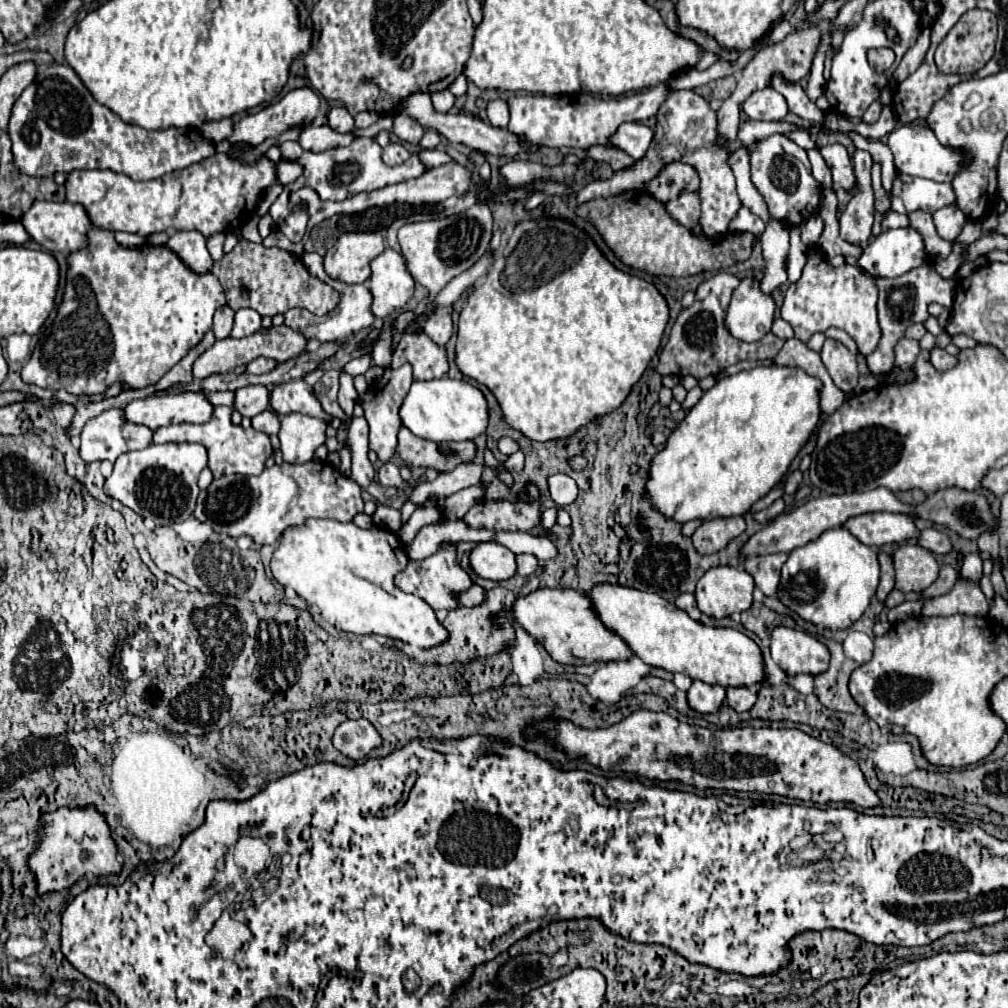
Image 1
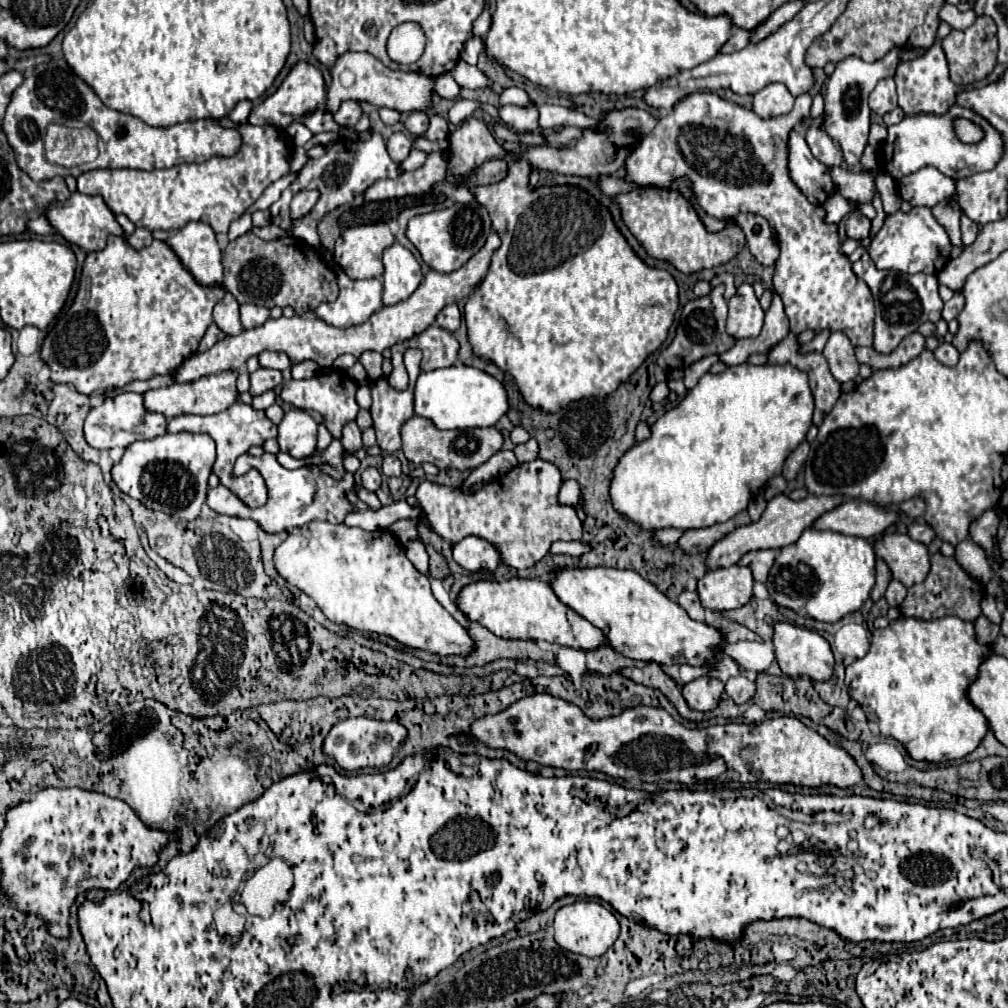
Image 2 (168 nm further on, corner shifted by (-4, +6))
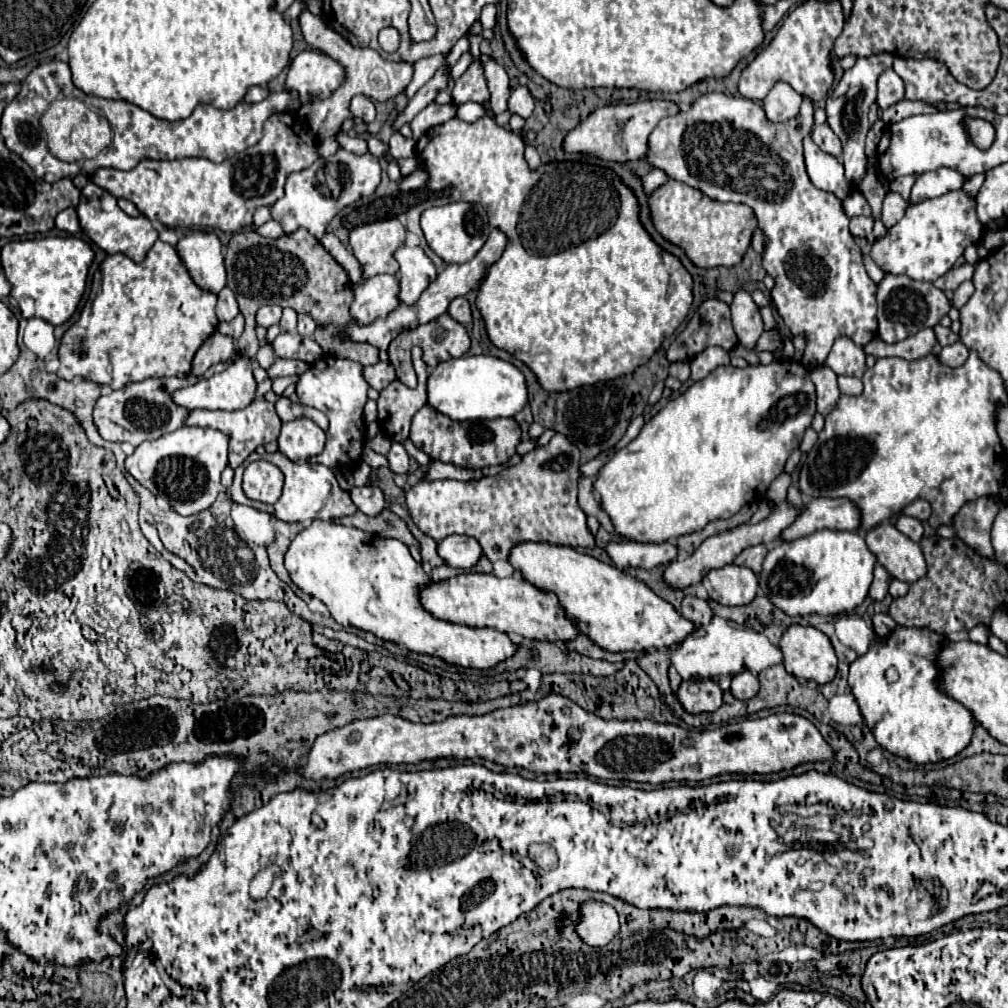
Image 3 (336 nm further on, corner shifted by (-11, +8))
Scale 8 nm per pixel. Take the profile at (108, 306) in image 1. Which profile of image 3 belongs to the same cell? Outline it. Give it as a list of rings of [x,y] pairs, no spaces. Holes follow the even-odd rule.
[[[157,241],[141,263],[131,261],[123,253],[109,255],[97,271],[79,319],[61,337],[61,367],[57,375],[65,381],[87,379],[97,385],[109,385],[111,389],[123,389],[127,383],[145,381],[149,377],[187,377],[195,351],[215,333],[219,325],[215,305],[217,295],[195,285],[177,255],[177,249],[169,243]]]

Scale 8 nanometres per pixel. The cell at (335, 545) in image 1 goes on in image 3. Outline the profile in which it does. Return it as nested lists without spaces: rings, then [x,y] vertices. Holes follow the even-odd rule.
[[[313,521],[291,541],[285,569],[291,581],[307,595],[321,599],[343,627],[369,631],[413,653],[435,655],[461,667],[489,669],[517,651],[517,645],[497,629],[449,623],[425,611],[421,591],[431,585],[431,577],[399,539],[385,539],[335,521]]]

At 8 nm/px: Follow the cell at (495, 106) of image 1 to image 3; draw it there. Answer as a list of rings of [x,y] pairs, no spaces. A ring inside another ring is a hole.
[[[517,85],[511,89],[511,99],[509,99],[509,111],[521,115],[523,119],[527,119],[535,109],[535,99],[529,91],[529,87]]]

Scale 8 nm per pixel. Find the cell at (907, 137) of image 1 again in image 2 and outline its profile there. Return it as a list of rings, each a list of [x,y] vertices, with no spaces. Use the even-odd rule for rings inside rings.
[[[960,105],[950,107],[948,113],[944,113],[944,115],[906,115],[898,125],[888,127],[888,137],[884,139],[884,143],[880,147],[882,167],[896,181],[922,167],[936,167],[940,173],[944,173],[952,179],[966,179],[974,173],[994,169],[1002,155],[1004,155],[1002,135],[976,111],[960,107]],[[954,117],[966,117],[966,119],[978,123],[984,129],[984,139],[974,145],[962,143],[954,133],[954,125],[952,125]]]

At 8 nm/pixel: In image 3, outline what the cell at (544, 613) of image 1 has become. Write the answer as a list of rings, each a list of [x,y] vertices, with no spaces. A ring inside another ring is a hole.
[[[485,573],[457,575],[441,583],[431,583],[421,591],[423,607],[437,619],[469,627],[491,627],[523,639],[539,641],[573,641],[579,635],[577,625],[567,617],[559,599],[551,591],[537,589],[521,575],[499,579]]]

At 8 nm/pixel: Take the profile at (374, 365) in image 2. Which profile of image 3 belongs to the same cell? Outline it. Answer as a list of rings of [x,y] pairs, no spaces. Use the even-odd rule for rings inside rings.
[[[253,229],[239,231],[231,237],[227,245],[225,267],[227,287],[235,293],[239,311],[245,317],[245,331],[237,339],[237,345],[241,355],[250,359],[253,369],[260,367],[256,355],[261,347],[255,337],[255,313],[263,305],[291,307],[297,313],[311,315],[317,325],[327,325],[325,329],[317,327],[315,331],[315,341],[323,347],[327,355],[353,359],[361,365],[379,363],[379,351],[373,345],[341,341],[337,337],[341,327],[353,321],[349,315],[349,305],[353,301],[351,281],[345,269],[323,249],[323,245],[311,233],[307,233],[307,229],[297,229],[295,233],[283,235],[279,239],[265,239]]]

